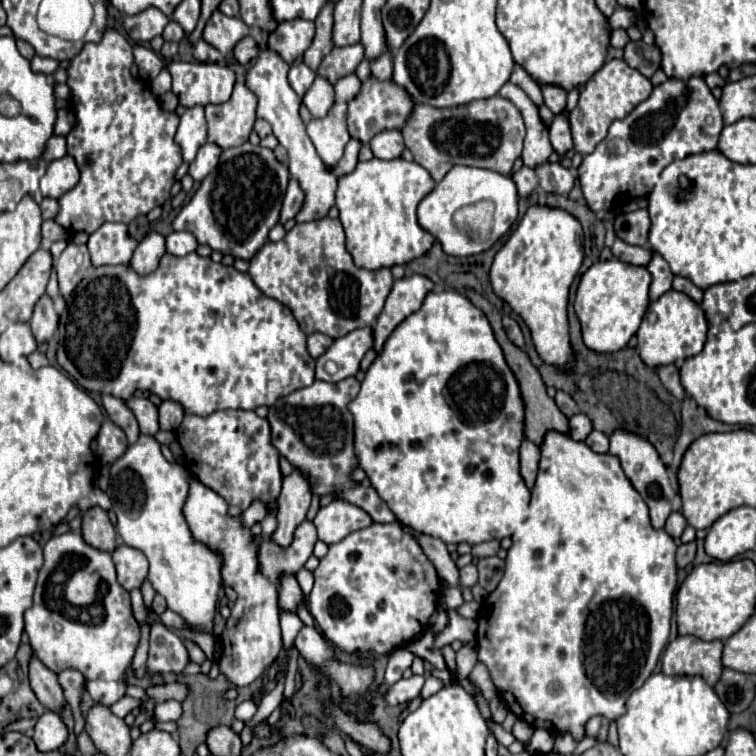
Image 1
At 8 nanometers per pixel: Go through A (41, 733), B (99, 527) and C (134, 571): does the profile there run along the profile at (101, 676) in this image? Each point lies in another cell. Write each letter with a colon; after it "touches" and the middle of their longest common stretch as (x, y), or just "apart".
A: apart
B: touches (91, 545)
C: touches (116, 574)

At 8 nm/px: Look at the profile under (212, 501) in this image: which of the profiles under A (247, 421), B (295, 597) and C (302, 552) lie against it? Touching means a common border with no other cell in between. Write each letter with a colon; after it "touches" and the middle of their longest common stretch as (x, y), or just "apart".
A: touches (216, 492)
B: touches (277, 598)
C: touches (259, 567)

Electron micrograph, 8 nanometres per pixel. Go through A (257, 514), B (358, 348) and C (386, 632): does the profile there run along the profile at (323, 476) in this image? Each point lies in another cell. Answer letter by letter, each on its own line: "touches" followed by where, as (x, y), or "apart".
A: apart
B: touches (335, 381)
C: touches (385, 522)

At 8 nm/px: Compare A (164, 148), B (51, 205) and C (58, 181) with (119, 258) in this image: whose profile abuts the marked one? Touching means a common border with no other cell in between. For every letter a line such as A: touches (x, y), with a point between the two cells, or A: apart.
A: touches (109, 221)
B: apart
C: apart

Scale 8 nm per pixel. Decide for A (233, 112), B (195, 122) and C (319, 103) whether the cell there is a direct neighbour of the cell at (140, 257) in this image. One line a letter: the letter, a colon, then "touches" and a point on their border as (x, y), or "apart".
A: apart
B: apart
C: apart

